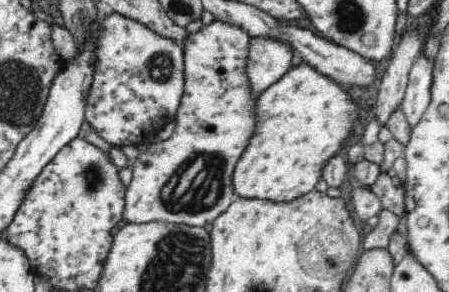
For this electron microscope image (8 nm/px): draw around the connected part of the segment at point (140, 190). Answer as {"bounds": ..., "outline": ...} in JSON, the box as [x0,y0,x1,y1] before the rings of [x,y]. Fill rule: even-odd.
{"bounds":[124,19,261,227],"outline":[[[214,19],[203,24],[196,34],[188,33],[183,48],[184,88],[180,104],[175,112],[175,124],[171,136],[159,143],[153,143],[148,150],[140,152],[132,160],[132,180],[126,190],[124,221],[143,223],[168,221],[203,227],[223,213],[240,198],[234,189],[234,170],[238,160],[245,154],[257,134],[261,117],[258,116],[257,96],[248,72],[250,44],[253,37],[245,28]]]}

